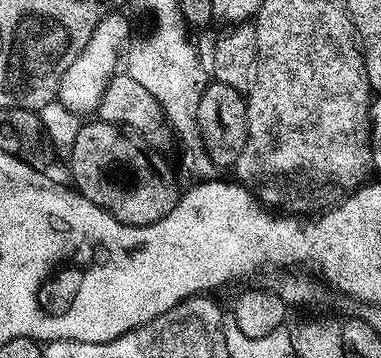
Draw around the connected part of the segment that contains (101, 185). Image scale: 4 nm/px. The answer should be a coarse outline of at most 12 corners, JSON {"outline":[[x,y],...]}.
{"outline":[[81,124],[72,183],[121,223],[178,204],[165,158],[121,126]]}

